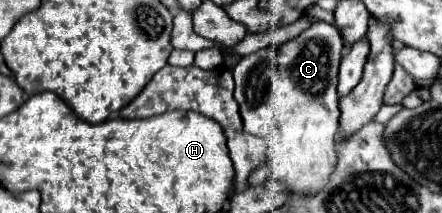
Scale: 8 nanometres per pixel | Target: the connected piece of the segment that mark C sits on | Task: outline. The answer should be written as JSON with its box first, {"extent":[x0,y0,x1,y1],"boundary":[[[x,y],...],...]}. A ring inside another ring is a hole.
{"extent":[232,22,342,196],"boundary":[[[314,22],[310,30],[300,36],[280,44],[262,48],[250,56],[244,56],[240,64],[232,70],[236,92],[234,98],[240,106],[240,116],[244,122],[244,132],[268,140],[266,164],[270,166],[270,178],[274,178],[284,190],[298,196],[316,196],[320,188],[330,180],[332,168],[336,168],[336,134],[338,134],[338,64],[342,58],[342,38],[330,22]]]}

